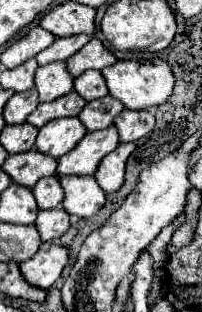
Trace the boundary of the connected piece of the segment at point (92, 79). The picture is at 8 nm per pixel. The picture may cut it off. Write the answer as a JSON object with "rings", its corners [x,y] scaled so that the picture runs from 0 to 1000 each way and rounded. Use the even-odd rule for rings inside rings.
{"rings":[[[431,224],[391,250],[371,250],[371,295],[431,327],[540,301],[540,288],[520,276],[520,250],[480,224]]]}

